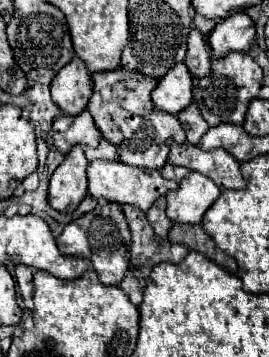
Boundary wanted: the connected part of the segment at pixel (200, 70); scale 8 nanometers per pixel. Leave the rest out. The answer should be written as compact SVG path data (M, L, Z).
M196 28L188 36L188 52L186 52L184 64L198 78L210 72L210 48L208 48L206 38Z

